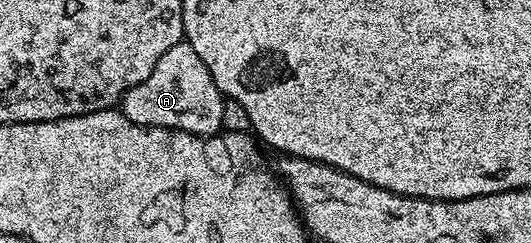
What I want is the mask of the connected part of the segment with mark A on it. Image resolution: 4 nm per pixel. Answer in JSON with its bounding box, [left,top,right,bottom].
[118,40,225,137]

